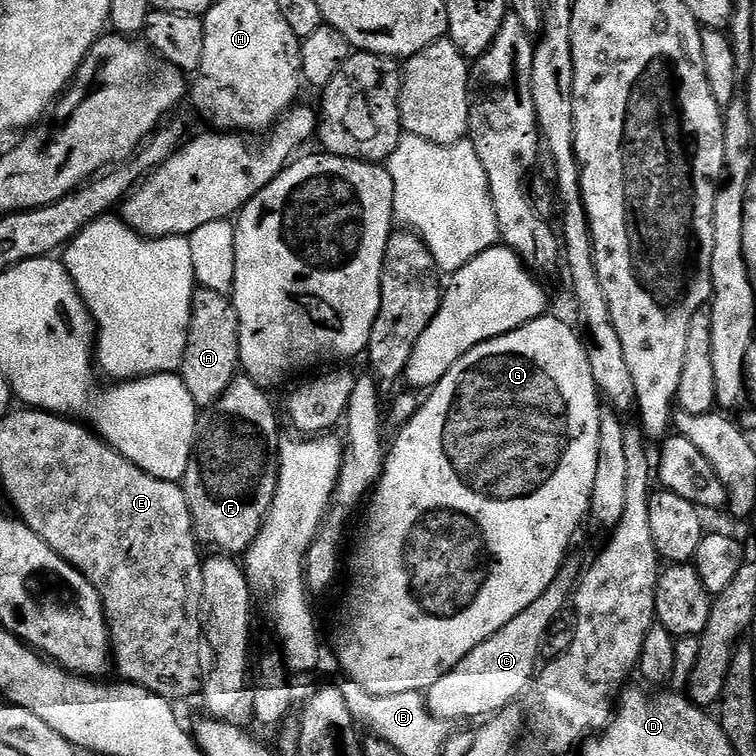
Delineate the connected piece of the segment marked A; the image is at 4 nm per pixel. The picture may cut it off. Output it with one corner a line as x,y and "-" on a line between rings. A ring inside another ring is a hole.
201,287
192,293
192,317
186,338
186,354
178,375
184,379
190,398
204,410
211,409
222,398
226,386
240,368
240,335
238,314
231,299
222,293

